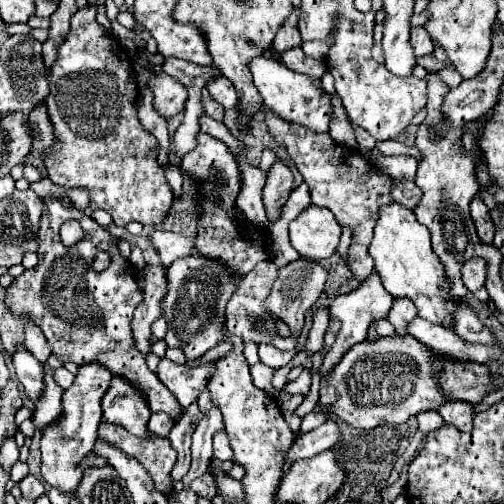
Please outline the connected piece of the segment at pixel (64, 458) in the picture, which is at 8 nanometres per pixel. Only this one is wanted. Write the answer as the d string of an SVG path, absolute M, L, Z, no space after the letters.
M84 365L80 367L74 385L64 391L62 403L64 403L64 415L54 429L46 429L42 433L42 477L62 493L76 493L80 479L82 479L82 469L80 463L86 457L86 453L92 453L94 441L98 437L98 425L102 421L102 407L100 401L104 393L110 387L110 373L102 369L102 365Z

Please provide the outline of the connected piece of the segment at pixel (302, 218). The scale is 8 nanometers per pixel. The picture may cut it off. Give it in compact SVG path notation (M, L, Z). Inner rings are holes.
M308 205L290 223L290 243L306 259L324 259L336 253L340 225L336 217L318 205Z

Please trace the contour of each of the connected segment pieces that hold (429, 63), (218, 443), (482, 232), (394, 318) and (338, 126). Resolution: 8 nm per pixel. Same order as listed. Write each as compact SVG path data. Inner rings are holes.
M434 55L418 57L416 61L418 61L418 65L422 65L426 71L440 71L440 69L444 69L444 63L442 63L442 61L438 61Z
M218 431L214 437L214 459L218 461L232 461L232 449L228 445L228 437L226 431Z
M478 195L474 197L474 201L470 203L470 213L472 213L474 225L476 225L478 237L480 237L484 243L492 245L492 237L494 237L496 227L494 227L492 219L490 219L490 211L488 211L488 207L484 205L482 197L478 197Z
M396 297L392 309L388 311L388 321L396 327L398 335L406 335L406 325L416 317L414 303L408 297Z
M328 93L330 97L330 105L332 105L332 117L330 117L330 127L328 133L332 135L332 139L344 147L356 147L356 139L354 139L354 131L350 127L350 121L346 117L346 109L342 109L342 101L338 101L336 93Z

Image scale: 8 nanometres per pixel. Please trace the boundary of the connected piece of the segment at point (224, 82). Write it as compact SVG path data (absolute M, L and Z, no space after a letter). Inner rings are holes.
M220 77L218 81L210 81L210 85L206 85L212 99L218 101L220 105L224 105L226 109L234 109L238 111L238 95L236 95L236 89L232 85L232 81L228 81L226 77Z

